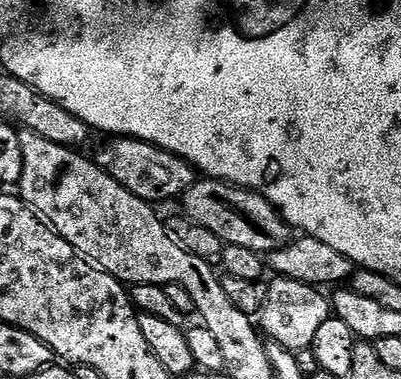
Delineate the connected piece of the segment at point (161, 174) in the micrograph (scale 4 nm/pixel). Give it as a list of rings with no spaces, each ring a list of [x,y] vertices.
[[[112,136],[96,153],[93,153],[93,160],[101,171],[105,171],[125,191],[137,195],[137,199],[148,203],[155,201],[178,202],[193,187],[197,180],[197,170],[185,158],[179,157],[176,153],[165,151],[156,145],[150,145],[148,141],[139,141],[136,137]]]

